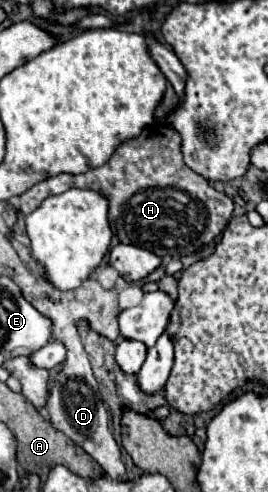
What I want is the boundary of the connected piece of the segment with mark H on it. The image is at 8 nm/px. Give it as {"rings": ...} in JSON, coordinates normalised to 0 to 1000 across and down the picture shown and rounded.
{"rings":[[[563,252],[511,280],[451,293],[377,341],[310,354],[190,358],[71,398],[71,431],[116,435],[175,398],[257,382],[369,390],[407,407],[407,455],[459,496],[541,504],[586,520],[690,520],[810,484],[862,443],[869,411],[720,350],[675,313],[675,276],[631,252]]]}

